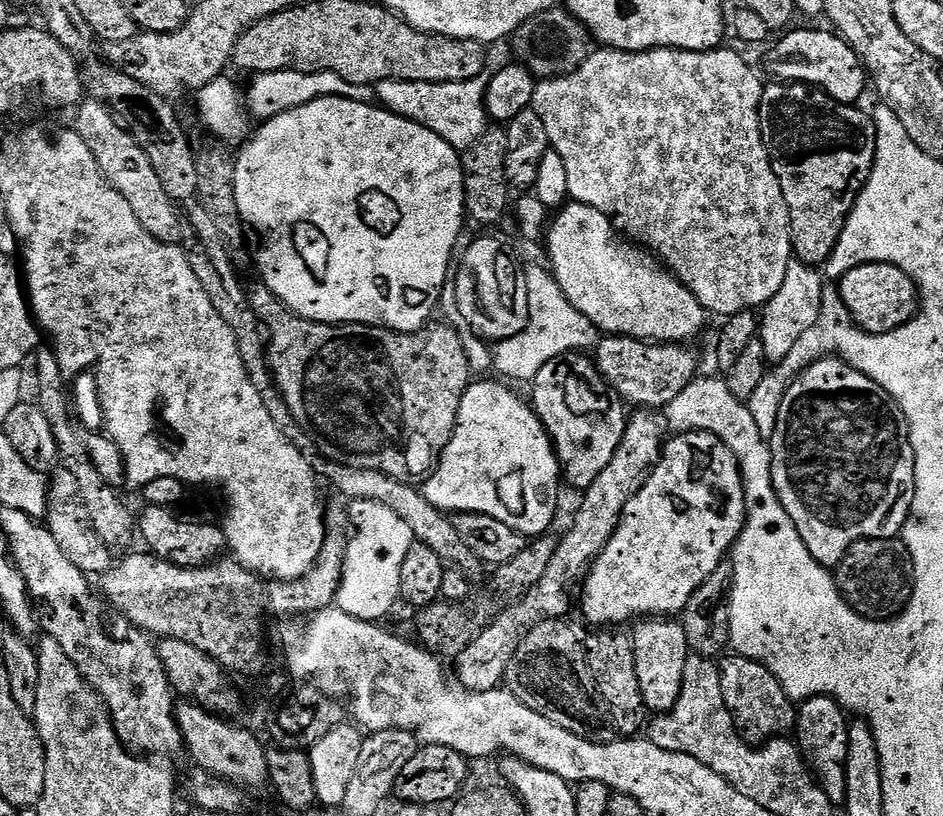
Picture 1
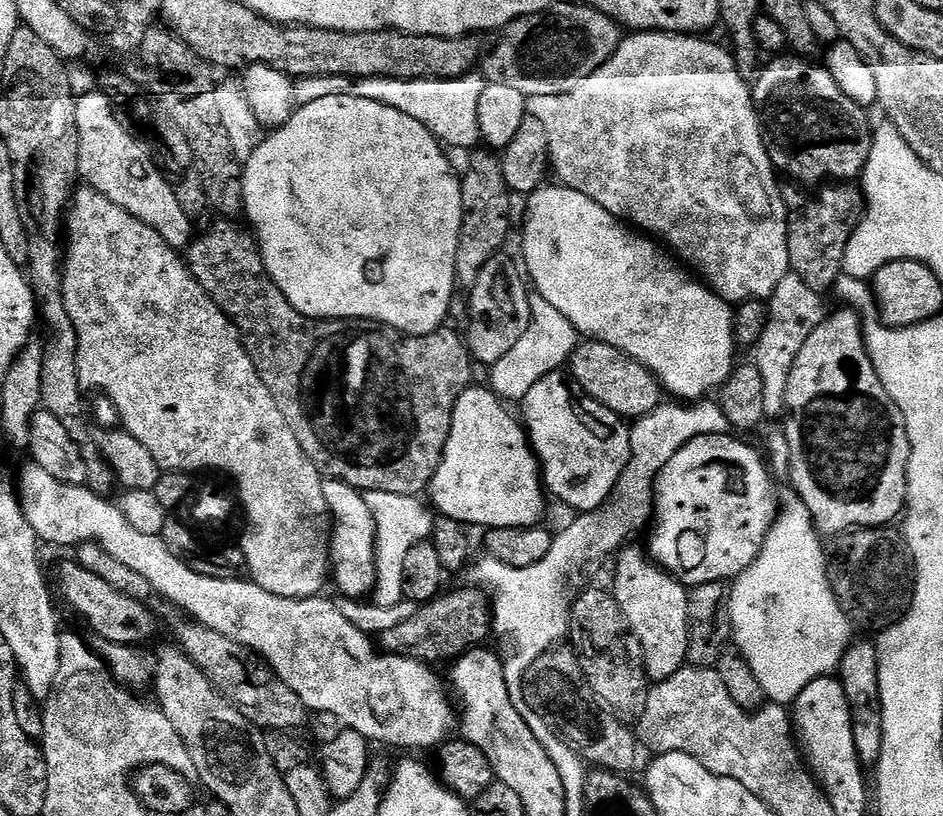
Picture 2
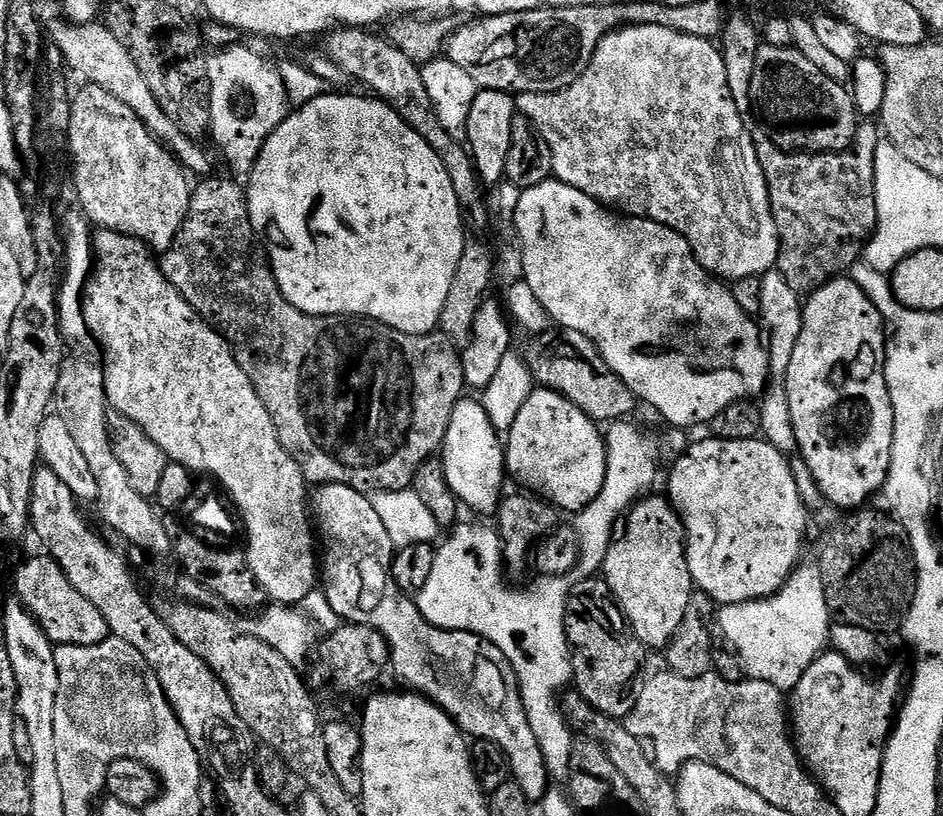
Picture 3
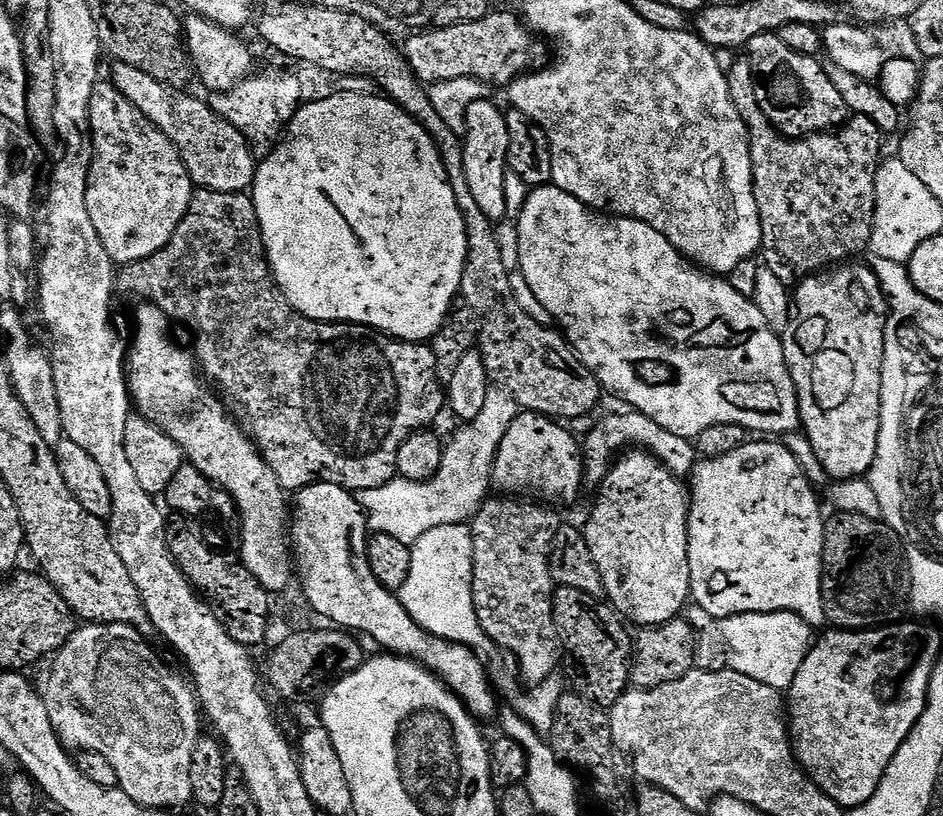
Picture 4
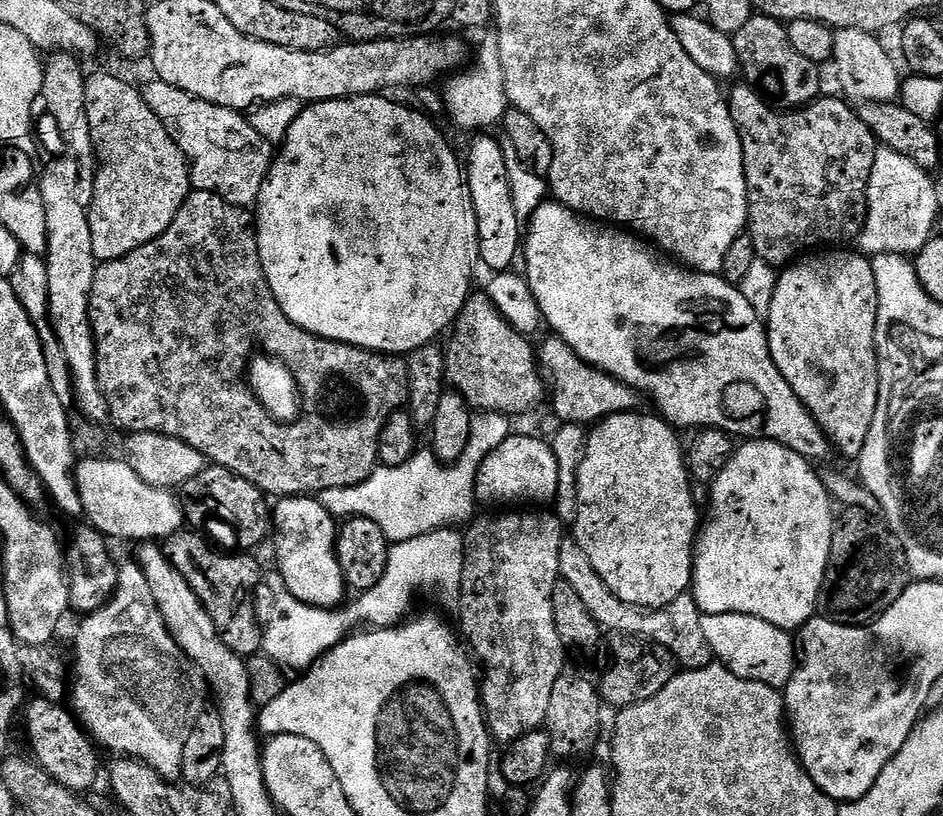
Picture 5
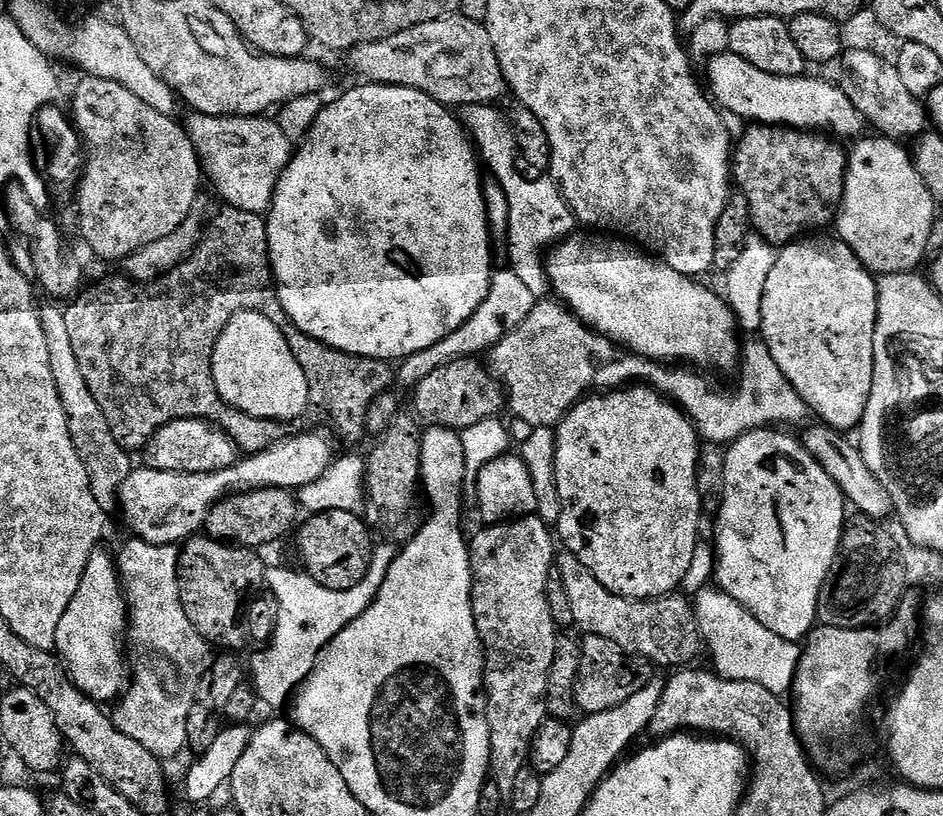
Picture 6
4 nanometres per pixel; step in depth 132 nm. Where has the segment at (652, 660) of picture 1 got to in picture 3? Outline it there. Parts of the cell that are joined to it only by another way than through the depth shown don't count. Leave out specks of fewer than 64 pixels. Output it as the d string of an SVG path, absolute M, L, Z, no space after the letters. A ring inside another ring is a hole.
M648 494L637 500L625 515L618 531L613 535L612 544L608 547L602 578L608 583L612 599L623 612L624 619L627 620L628 627L635 634L637 641L645 649L664 650L672 640L672 635L678 630L682 614L686 614L686 606L690 606L694 585L688 569L686 540L682 535L676 511L663 495L656 495Z

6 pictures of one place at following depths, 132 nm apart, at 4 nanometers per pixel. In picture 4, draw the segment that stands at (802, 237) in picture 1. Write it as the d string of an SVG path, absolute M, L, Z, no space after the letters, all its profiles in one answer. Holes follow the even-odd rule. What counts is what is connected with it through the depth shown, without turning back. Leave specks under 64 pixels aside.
M763 32L758 38L750 38L746 59L752 63L758 106L781 137L815 136L817 132L833 131L849 119L846 102L842 102L842 94L824 73L823 63L815 56L790 50L777 33Z

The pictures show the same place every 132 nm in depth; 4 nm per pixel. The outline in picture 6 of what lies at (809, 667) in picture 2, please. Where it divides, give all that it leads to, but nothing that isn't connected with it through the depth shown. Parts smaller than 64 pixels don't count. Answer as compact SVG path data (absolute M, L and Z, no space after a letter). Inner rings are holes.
M704 588L697 594L694 611L700 639L706 645L706 652L708 648L713 662L716 663L715 671L728 680L754 682L770 690L775 696L787 697L796 680L801 645L774 635L733 596L713 588Z

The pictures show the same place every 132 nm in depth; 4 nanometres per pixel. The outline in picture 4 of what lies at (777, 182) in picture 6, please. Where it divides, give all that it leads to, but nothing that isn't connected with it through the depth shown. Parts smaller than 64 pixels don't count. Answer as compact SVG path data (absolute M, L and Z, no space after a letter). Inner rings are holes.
M853 115L851 119L830 132L817 132L815 136L802 136L799 138L773 138L770 142L761 142L758 146L752 146L752 185L758 202L758 214L762 222L762 249L763 267L768 268L774 278L778 278L783 284L795 286L808 276L815 276L817 272L823 272L833 266L843 265L851 261L859 252L867 253L872 243L872 227L876 217L876 169L882 163L880 156L880 128L870 122L870 118Z

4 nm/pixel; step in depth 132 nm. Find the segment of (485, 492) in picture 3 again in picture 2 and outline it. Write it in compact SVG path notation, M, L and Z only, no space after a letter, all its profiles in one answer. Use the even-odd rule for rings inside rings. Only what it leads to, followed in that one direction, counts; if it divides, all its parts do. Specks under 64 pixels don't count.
M470 386L458 398L452 433L446 450L430 485L430 497L436 503L435 511L449 516L458 523L475 526L480 530L494 528L530 528L541 523L546 489L542 483L542 465L528 439L525 425L507 412L499 396L487 387Z

